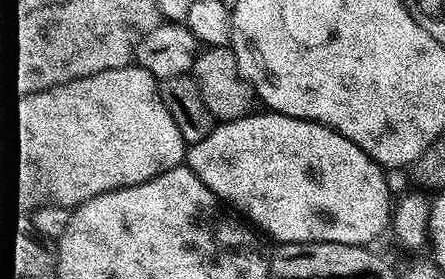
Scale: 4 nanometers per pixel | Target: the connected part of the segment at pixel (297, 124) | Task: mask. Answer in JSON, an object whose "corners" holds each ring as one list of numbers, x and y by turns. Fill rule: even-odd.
{"corners":[[256,111,249,116,217,124,211,132,201,136,204,138,193,149,191,146,191,149,187,152,186,164,188,168,195,171,198,179,202,179,202,183,206,183,210,187,210,191,214,191,221,202,227,203,229,206,240,205,241,211,245,213,243,216,253,226,261,225,276,240,276,243,333,241,334,243,346,243,347,245,367,246,369,243,372,243,368,241,374,240,383,229,385,232,389,228,390,201,388,205,388,200,390,200,390,194,388,191,388,178,381,166,377,165,371,157,364,154,353,141,343,137,337,129,331,129,325,125,320,125,317,121,307,121,301,117,291,117,290,115,282,115,281,113,273,113,271,111,263,112,259,113,259,111]]}

